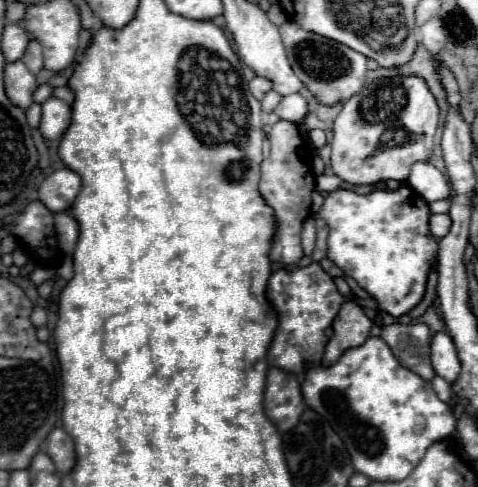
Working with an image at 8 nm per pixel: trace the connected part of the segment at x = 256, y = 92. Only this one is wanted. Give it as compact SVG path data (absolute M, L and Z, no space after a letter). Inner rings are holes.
M254 77L252 81L248 81L248 89L250 89L250 93L252 93L258 101L262 101L264 93L266 93L268 89L272 89L272 83L270 83L268 79L264 79L264 77Z

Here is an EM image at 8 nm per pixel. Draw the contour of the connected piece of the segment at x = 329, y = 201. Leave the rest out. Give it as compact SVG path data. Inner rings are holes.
M404 183L396 191L376 189L368 195L336 189L324 199L324 205L318 211L318 217L324 219L328 225L328 259L334 261L348 277L356 279L356 283L362 289L374 295L382 311L394 317L400 317L420 303L426 291L428 273L436 265L438 239L430 233L428 203L412 187L408 187L408 183Z

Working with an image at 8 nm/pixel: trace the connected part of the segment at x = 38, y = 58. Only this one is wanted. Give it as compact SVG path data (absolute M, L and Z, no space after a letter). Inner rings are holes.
M30 41L24 57L22 57L24 65L28 65L28 69L38 75L40 69L42 69L42 45L38 41Z

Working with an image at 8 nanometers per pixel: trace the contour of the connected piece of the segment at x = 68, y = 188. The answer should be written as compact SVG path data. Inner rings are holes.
M64 167L54 171L42 181L38 195L40 195L40 201L52 213L58 213L58 211L68 211L72 207L78 191L80 191L80 175Z

